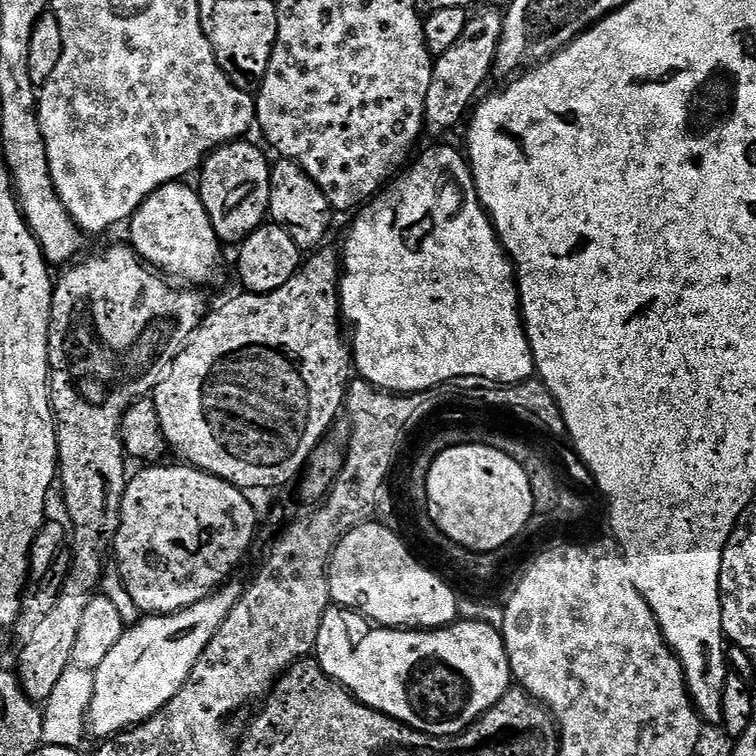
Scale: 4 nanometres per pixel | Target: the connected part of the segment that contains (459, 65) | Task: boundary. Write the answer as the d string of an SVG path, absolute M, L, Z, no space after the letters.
M487 11L480 12L477 16L475 13L469 19L466 30L462 30L462 38L458 38L458 42L454 42L454 46L450 46L446 54L435 57L430 91L426 93L426 114L424 115L427 135L436 136L432 138L443 137L440 136L443 132L458 127L460 119L462 124L465 117L469 115L474 101L481 95L480 87L487 82L488 75L490 77L493 75L498 42L502 38L504 29L504 12Z

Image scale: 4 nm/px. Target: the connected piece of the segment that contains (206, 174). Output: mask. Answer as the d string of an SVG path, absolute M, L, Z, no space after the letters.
M241 138L215 148L204 157L198 172L198 191L206 206L206 214L210 214L216 237L225 245L239 245L255 228L269 219L272 164L264 157L265 149L259 143L251 144L250 141Z

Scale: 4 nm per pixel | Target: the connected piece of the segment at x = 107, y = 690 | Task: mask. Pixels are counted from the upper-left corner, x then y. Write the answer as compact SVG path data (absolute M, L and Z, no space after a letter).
M232 583L221 584L205 600L200 600L194 606L167 614L148 614L125 627L122 638L118 638L117 644L114 645L114 650L106 654L102 666L94 669L94 698L90 698L86 725L89 737L97 736L97 741L103 742L109 736L116 736L127 728L133 728L135 724L146 722L151 716L158 714L158 710L162 710L162 706L166 706L166 702L170 702L170 698L174 698L178 690L182 690L186 678L190 678L190 670L194 670L194 662L202 658L202 650L206 650L208 643L216 639L218 626L226 622L230 610L234 610L244 593L243 583Z

